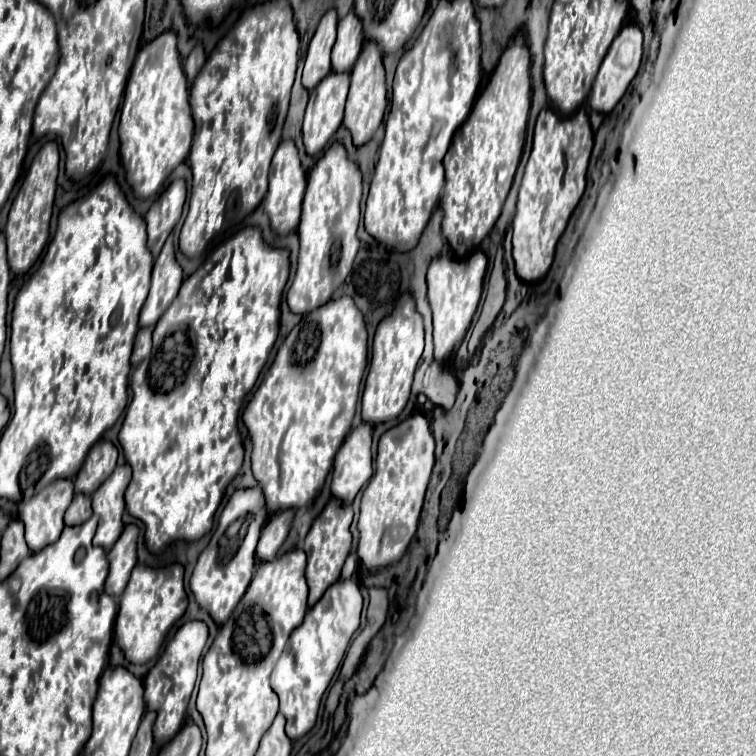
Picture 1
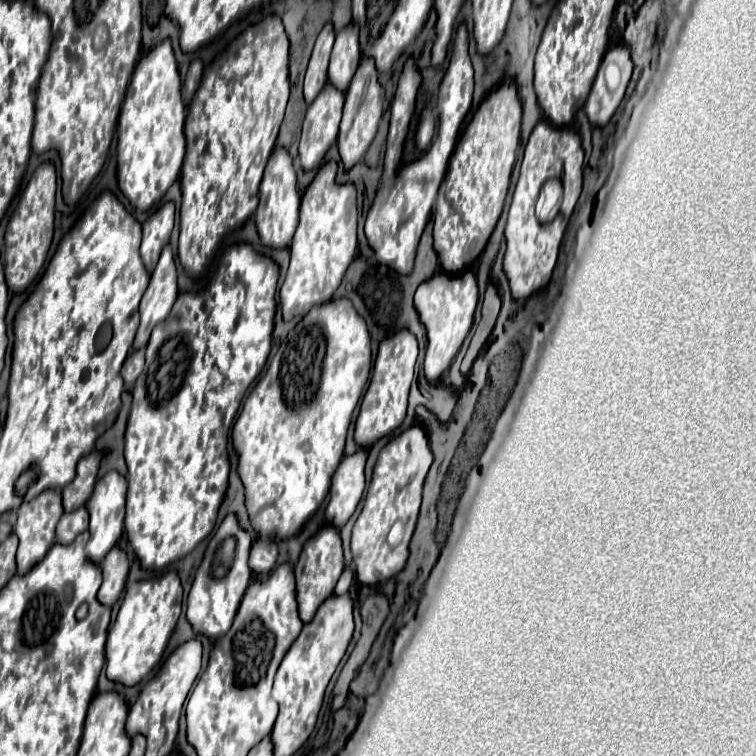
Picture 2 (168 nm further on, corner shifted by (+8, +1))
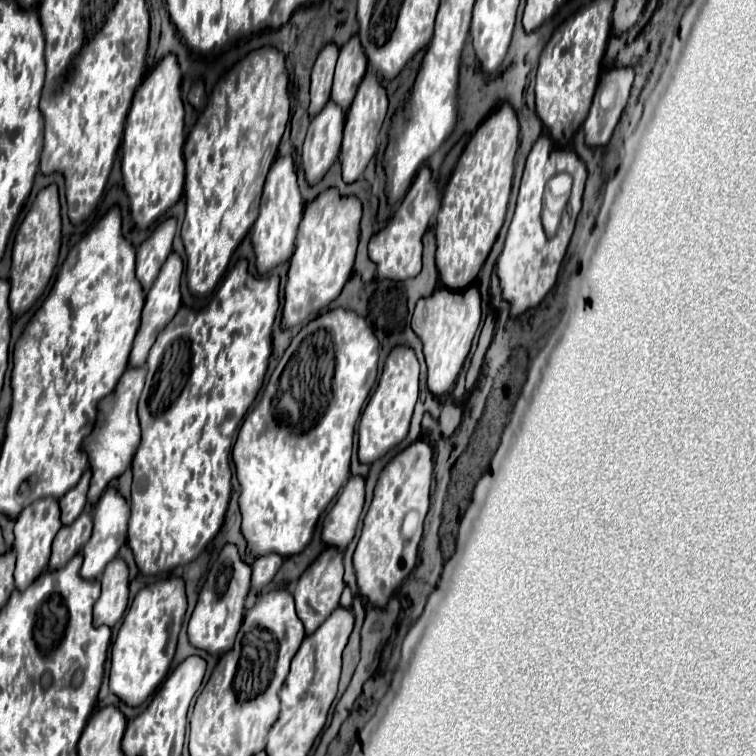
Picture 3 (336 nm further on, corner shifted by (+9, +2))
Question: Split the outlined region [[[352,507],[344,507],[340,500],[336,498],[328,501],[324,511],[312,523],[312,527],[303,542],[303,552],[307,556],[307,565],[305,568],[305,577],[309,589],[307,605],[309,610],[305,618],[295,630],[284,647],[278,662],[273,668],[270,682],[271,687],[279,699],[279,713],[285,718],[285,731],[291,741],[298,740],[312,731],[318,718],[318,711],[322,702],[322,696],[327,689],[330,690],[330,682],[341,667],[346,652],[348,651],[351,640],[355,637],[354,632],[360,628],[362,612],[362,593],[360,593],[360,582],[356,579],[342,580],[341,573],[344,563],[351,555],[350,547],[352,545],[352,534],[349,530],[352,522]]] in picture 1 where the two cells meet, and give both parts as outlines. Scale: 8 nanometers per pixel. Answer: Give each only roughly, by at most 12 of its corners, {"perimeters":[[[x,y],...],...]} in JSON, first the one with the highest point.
{"perimeters":[[[336,498],[303,542],[307,605],[341,579],[352,507]],[[356,579],[329,586],[284,647],[270,682],[291,741],[360,628]]]}

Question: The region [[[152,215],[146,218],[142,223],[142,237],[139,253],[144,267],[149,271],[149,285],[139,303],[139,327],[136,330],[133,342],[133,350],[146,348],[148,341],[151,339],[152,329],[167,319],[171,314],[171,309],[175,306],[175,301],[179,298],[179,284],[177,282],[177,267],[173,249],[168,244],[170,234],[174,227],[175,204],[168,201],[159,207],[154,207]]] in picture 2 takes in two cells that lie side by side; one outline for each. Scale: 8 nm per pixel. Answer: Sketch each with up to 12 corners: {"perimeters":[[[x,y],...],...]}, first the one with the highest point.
{"perimeters":[[[175,204],[154,207],[142,223],[139,253],[152,274],[174,227]],[[163,247],[139,303],[133,350],[152,329],[179,298],[172,247]]]}

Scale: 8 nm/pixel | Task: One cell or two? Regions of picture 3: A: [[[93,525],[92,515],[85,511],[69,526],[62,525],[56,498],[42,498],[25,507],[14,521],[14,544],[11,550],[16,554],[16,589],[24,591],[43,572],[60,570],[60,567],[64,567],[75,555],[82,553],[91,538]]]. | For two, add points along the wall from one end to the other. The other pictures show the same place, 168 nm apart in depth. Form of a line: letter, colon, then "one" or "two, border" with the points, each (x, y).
A: two, border (62, 525), (51, 542), (51, 552), (47, 564), (48, 570)

